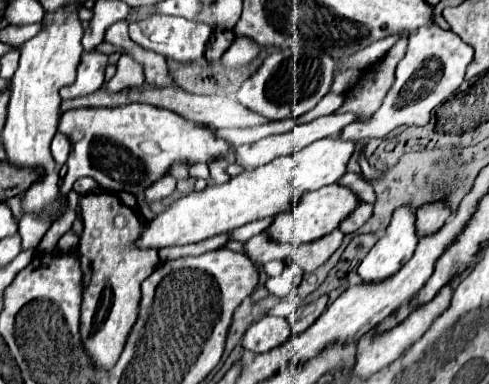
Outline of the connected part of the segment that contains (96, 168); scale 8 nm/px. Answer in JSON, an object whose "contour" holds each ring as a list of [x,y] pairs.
{"contour":[[[130,103],[124,107],[80,107],[80,109],[68,109],[62,113],[60,117],[60,125],[58,131],[64,133],[66,137],[74,137],[74,131],[80,131],[82,137],[76,139],[76,143],[72,143],[72,153],[68,157],[68,173],[64,177],[62,183],[62,193],[68,193],[74,185],[76,179],[80,177],[94,177],[100,187],[104,191],[110,193],[118,193],[118,191],[128,191],[132,195],[142,193],[148,185],[152,185],[156,179],[160,179],[164,173],[168,173],[170,165],[176,161],[188,161],[188,163],[196,163],[196,161],[212,161],[216,157],[222,155],[230,155],[234,149],[230,147],[230,143],[226,143],[224,139],[216,137],[210,129],[204,129],[200,125],[194,125],[186,119],[182,119],[180,115],[176,115],[174,111],[168,109],[160,109],[148,103]]]}

